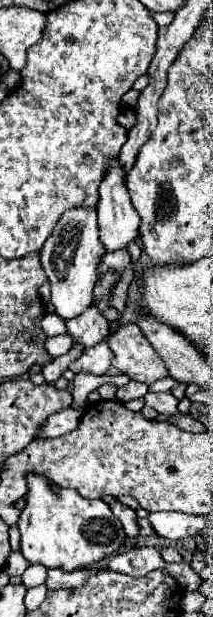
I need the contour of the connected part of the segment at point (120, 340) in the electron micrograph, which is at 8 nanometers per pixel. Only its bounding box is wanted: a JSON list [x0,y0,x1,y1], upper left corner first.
[108,324,168,384]

